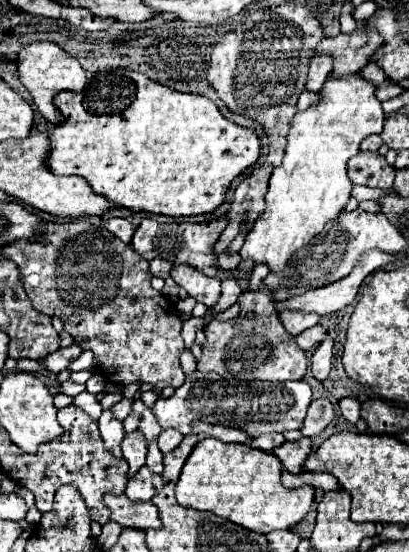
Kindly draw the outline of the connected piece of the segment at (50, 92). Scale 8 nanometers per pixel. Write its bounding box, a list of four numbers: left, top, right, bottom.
[17,41,87,125]

